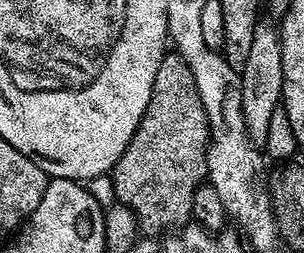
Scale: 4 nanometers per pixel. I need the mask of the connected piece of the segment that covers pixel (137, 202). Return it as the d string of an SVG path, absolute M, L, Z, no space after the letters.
M164 53L161 68L157 68L157 76L153 79L153 92L145 116L141 116L141 124L137 124L137 132L133 132L133 140L129 140L129 148L121 152L109 175L115 189L114 197L131 207L144 235L162 235L190 219L187 217L193 214L197 188L204 185L207 177L207 144L210 141L209 120L193 72L189 72L179 54Z

